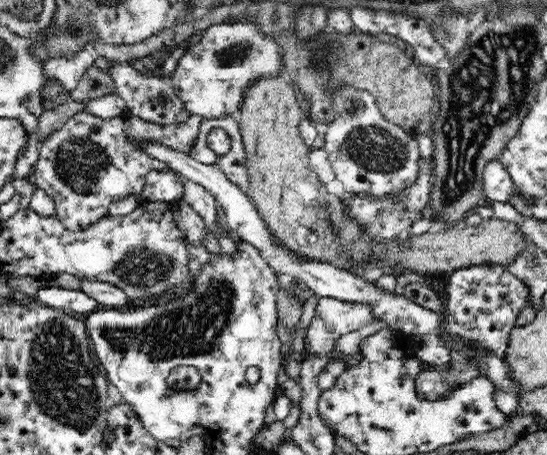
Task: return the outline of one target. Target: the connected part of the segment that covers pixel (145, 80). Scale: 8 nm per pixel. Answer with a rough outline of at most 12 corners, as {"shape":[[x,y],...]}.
{"shape":[[112,61],[108,74],[132,115],[158,124],[185,110],[171,78]]}

